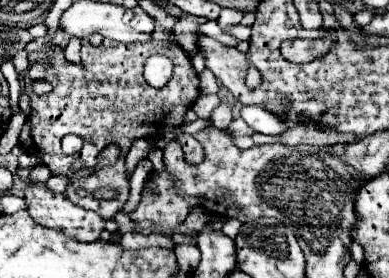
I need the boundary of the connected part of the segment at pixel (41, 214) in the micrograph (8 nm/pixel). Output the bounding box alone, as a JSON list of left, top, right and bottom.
[25,182,105,242]

